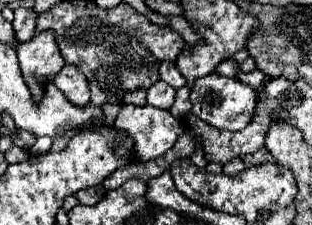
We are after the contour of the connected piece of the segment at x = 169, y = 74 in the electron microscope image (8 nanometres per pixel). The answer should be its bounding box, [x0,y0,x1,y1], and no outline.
[160,61,186,89]

